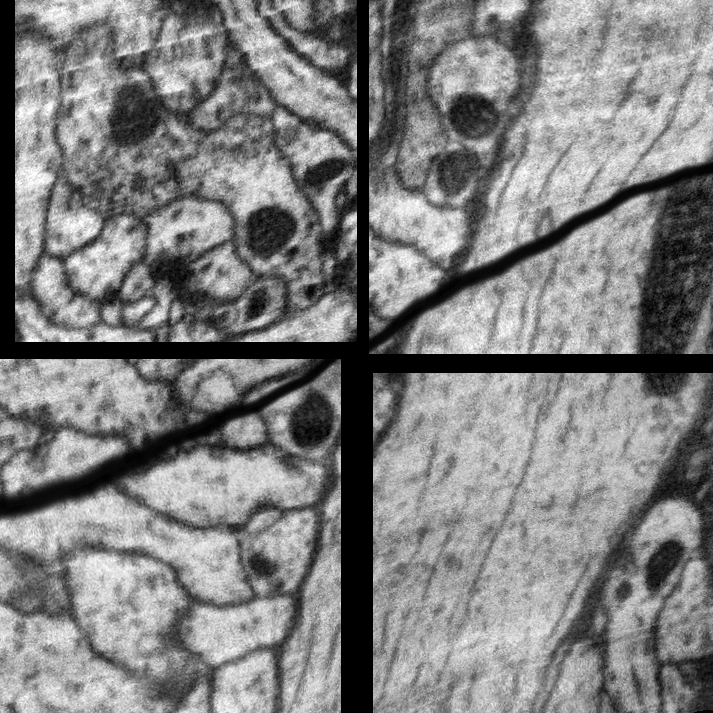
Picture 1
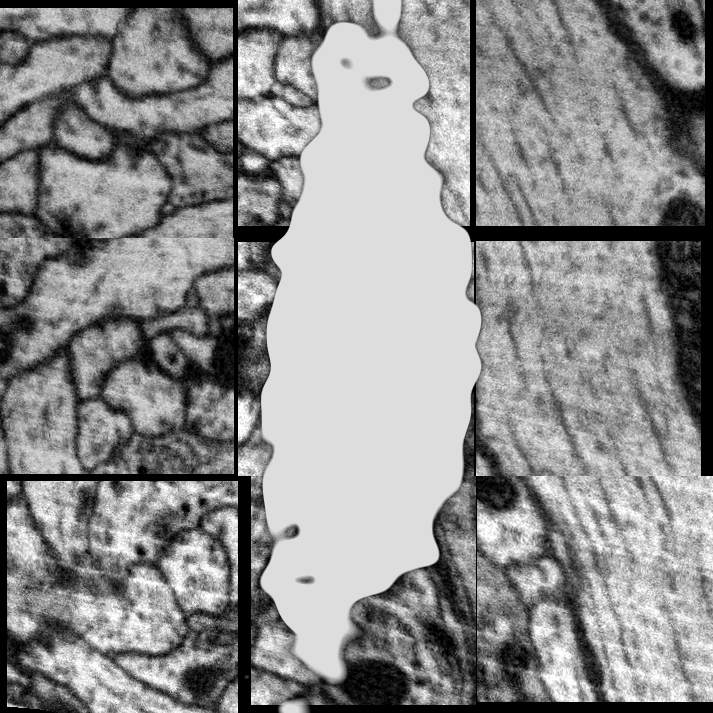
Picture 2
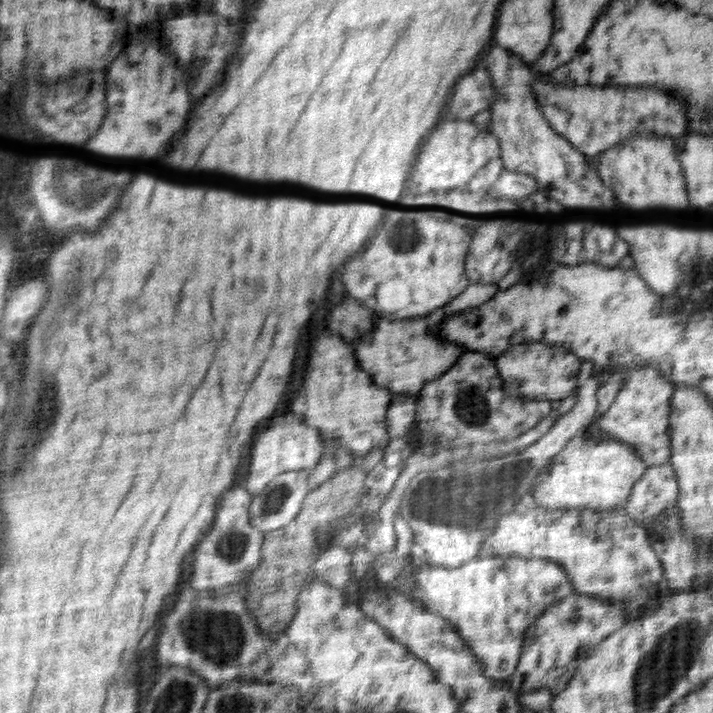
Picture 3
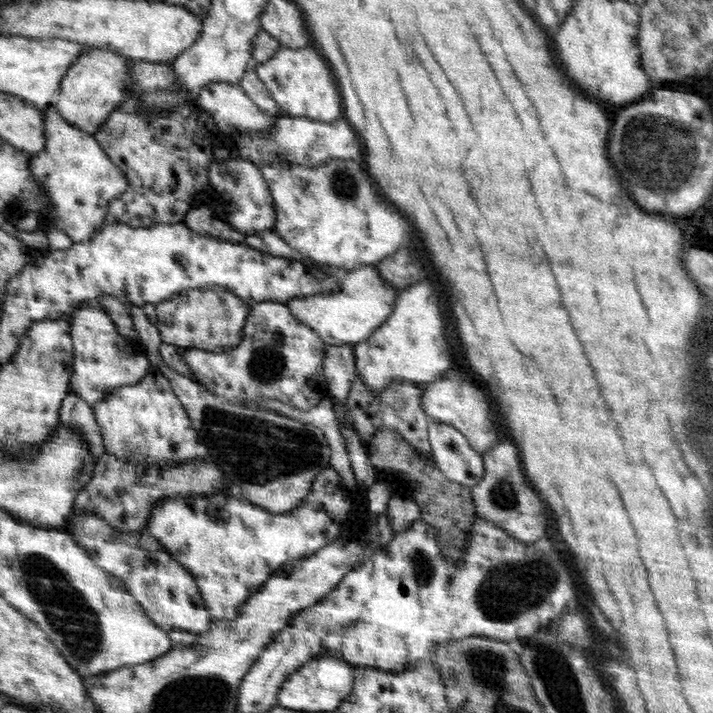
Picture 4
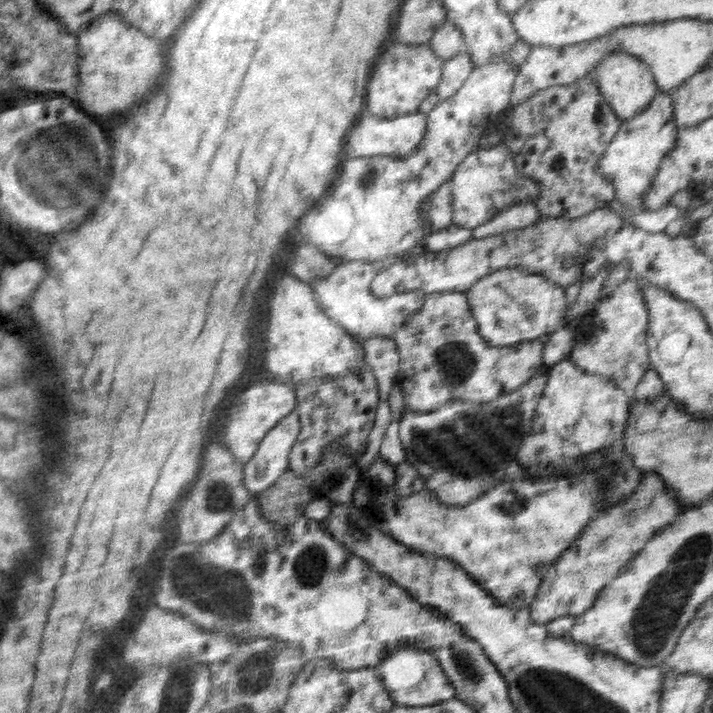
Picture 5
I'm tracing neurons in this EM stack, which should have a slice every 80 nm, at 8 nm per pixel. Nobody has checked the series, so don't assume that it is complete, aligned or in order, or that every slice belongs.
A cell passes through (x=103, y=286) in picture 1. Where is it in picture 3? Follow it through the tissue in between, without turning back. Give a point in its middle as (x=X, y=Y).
(x=591, y=472)

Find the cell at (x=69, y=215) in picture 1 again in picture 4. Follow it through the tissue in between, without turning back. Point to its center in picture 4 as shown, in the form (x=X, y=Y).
(x=76, y=414)

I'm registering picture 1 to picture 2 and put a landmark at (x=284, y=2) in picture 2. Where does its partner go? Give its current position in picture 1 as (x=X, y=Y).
(x=269, y=627)

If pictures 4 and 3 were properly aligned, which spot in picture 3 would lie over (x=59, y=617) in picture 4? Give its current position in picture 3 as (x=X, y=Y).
(x=666, y=681)

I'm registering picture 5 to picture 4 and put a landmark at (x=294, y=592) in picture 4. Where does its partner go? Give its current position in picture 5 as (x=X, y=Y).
(x=440, y=586)

